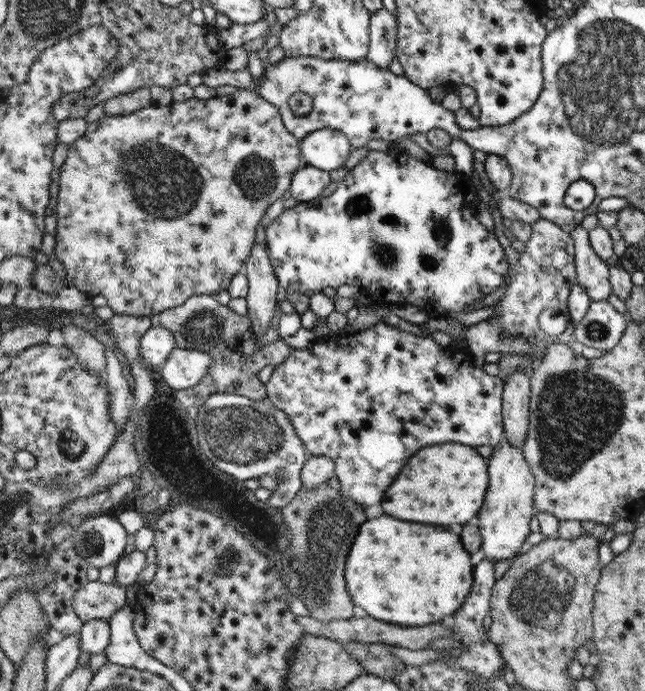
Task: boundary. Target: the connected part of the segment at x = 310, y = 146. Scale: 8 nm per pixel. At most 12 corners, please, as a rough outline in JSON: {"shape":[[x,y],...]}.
{"shape":[[316,130],[300,141],[306,164],[338,170],[351,140],[339,130]]}

